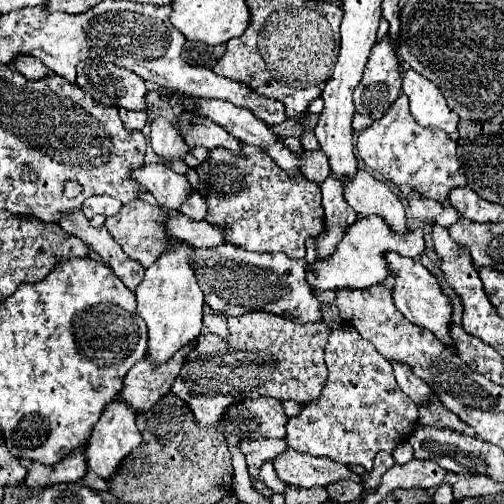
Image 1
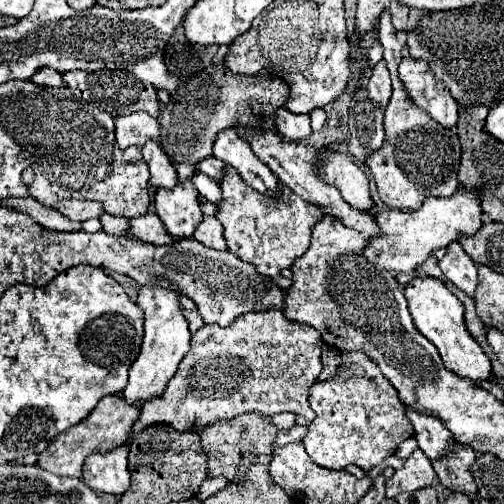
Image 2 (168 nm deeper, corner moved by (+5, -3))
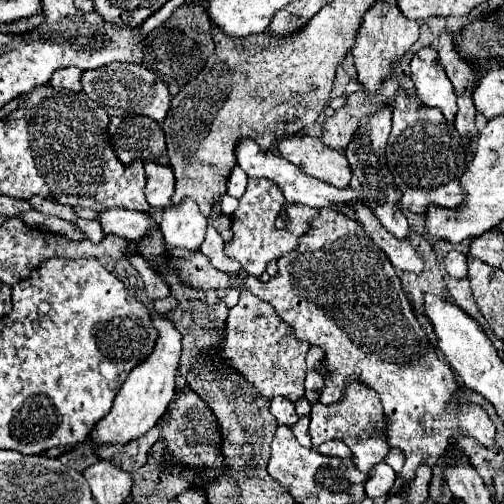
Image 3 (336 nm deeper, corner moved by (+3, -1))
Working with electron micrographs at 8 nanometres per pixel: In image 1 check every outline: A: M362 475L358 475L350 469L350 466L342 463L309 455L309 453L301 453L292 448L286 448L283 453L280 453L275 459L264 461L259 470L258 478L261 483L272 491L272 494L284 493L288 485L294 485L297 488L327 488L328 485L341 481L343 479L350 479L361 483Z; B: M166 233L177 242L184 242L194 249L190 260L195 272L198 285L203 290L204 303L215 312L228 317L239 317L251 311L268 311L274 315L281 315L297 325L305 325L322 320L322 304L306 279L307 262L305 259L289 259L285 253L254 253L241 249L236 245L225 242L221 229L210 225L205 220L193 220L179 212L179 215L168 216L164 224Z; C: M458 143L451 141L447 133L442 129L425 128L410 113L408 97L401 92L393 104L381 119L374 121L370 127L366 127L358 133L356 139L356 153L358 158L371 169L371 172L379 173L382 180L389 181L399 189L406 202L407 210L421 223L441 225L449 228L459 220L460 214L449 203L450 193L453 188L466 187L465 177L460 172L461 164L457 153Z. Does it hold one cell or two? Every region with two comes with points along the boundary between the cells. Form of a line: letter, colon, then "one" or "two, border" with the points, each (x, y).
A: two, border (272, 460), (272, 467), (276, 474), (287, 486)
B: two, border (225, 242), (217, 246), (194, 248)
C: two, border (406, 202), (413, 194), (417, 194), (423, 199), (447, 202)

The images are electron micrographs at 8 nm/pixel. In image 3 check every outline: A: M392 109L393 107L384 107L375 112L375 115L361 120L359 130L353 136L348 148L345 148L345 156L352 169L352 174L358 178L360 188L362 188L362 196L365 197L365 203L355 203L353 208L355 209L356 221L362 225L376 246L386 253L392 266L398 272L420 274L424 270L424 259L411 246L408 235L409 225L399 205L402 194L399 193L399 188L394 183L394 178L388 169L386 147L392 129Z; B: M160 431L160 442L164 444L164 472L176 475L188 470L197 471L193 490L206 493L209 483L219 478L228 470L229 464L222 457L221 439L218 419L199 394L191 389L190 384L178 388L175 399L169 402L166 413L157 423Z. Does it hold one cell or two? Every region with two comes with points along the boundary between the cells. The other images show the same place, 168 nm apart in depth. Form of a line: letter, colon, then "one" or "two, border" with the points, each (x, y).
A: two, border (366, 203), (386, 230), (395, 237), (408, 239)
B: one

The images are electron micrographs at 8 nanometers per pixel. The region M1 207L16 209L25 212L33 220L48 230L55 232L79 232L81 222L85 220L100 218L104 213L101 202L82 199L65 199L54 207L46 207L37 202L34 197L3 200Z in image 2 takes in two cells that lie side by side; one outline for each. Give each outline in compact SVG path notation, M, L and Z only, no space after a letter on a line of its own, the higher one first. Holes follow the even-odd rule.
M27 196L27 198L22 199L5 199L1 207L25 212L25 215L31 216L37 224L55 232L79 232L82 228L80 222L69 219L68 216L57 211L57 208L43 206L34 197Z
M65 199L54 205L61 214L65 214L69 219L76 222L100 218L104 213L101 202L82 199Z

